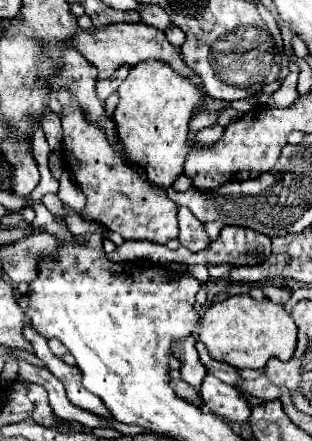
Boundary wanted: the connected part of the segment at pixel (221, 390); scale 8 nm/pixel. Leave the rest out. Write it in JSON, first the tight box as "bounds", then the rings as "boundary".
{"bounds":[200,374,250,422],"boundary":[[[206,374],[202,380],[200,396],[210,412],[222,416],[228,422],[244,422],[250,418],[250,404],[234,388],[224,384],[212,374]]]}

